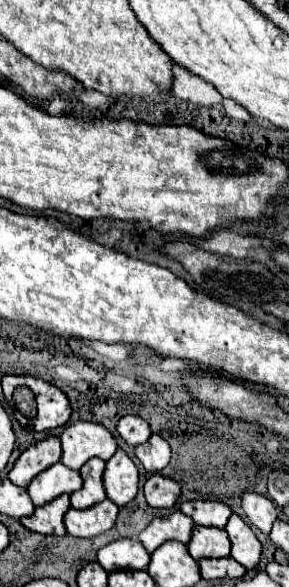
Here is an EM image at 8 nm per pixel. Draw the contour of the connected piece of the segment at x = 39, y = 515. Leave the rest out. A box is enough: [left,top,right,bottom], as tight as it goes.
[20,496,70,534]

